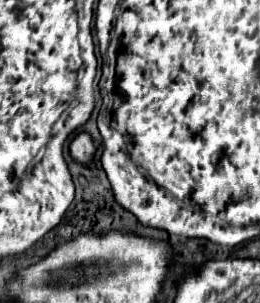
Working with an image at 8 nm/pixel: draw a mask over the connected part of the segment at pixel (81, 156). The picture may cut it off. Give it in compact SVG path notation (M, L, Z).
M80 132L72 144L70 144L70 154L76 162L82 162L82 164L90 164L92 162L92 156L94 156L96 148L94 148L94 140L88 132Z

